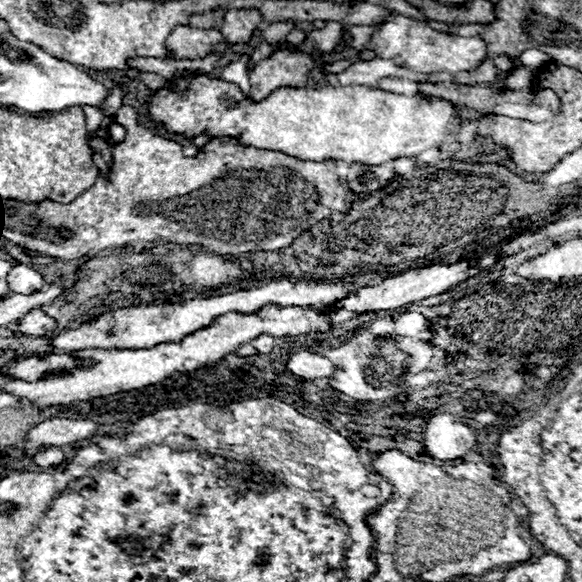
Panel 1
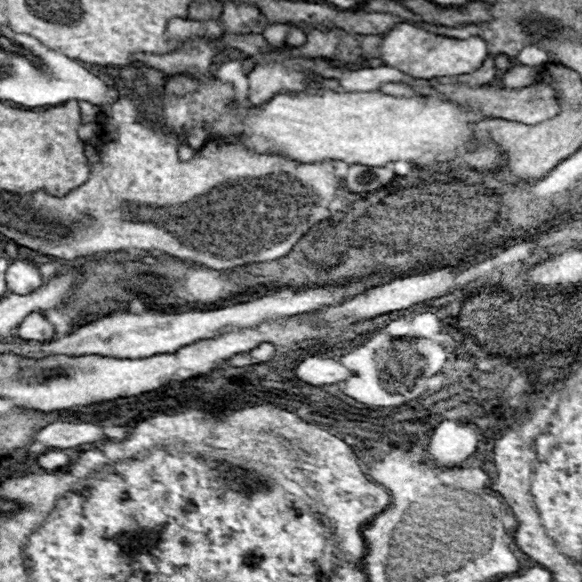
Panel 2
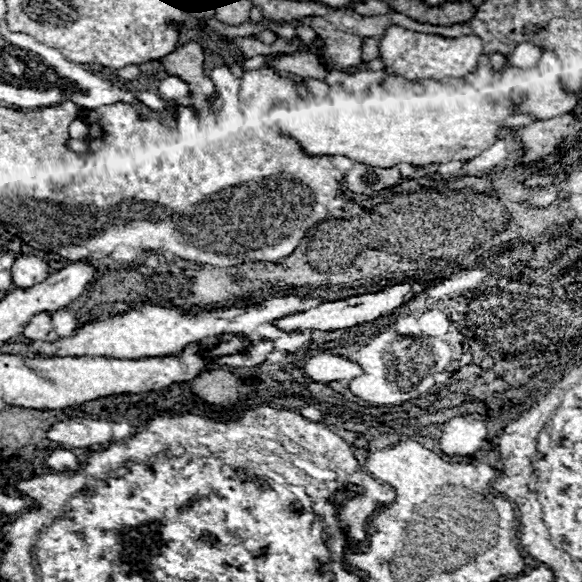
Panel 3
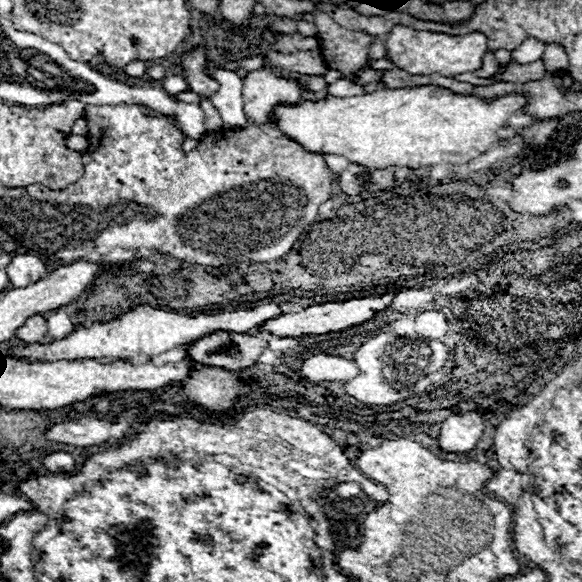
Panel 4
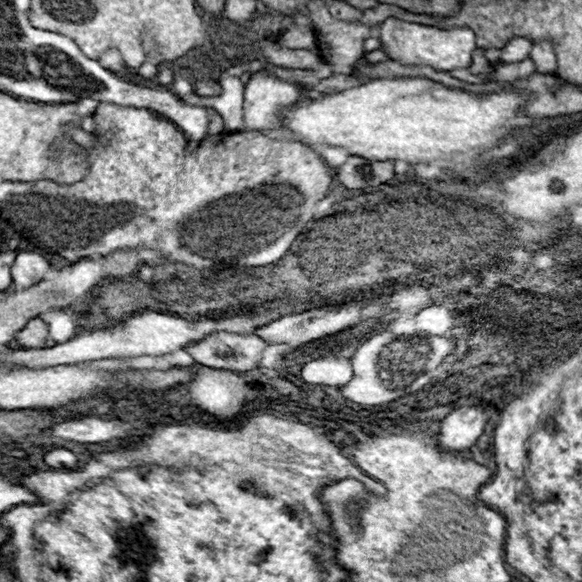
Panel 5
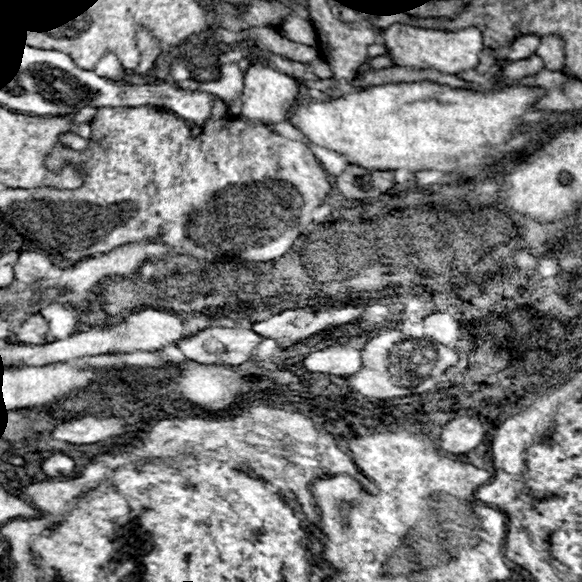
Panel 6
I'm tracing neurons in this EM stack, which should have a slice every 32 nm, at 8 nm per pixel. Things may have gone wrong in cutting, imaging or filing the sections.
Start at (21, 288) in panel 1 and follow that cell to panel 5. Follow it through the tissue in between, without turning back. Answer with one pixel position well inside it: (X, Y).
(30, 268)

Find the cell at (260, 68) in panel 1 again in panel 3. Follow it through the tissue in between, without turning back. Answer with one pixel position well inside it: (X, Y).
(259, 89)

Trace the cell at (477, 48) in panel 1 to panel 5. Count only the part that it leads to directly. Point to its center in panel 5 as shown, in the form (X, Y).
(409, 44)

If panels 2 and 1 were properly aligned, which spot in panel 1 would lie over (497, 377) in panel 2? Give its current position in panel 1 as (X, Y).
(491, 375)

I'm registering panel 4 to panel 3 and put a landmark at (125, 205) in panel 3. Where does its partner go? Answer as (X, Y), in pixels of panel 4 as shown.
(120, 206)

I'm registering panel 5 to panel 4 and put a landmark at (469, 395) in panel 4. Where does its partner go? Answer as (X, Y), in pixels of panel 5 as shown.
(471, 390)

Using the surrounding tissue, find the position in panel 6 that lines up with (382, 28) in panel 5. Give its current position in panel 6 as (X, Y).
(387, 34)

